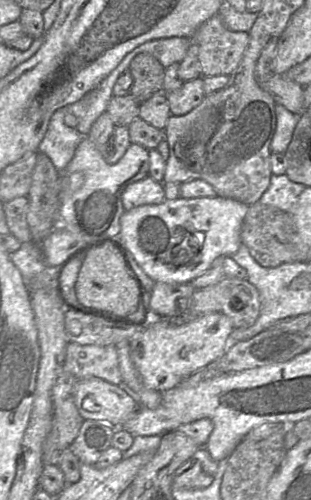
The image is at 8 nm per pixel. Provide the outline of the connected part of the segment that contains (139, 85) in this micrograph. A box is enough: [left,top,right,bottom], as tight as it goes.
[129,53,166,103]

